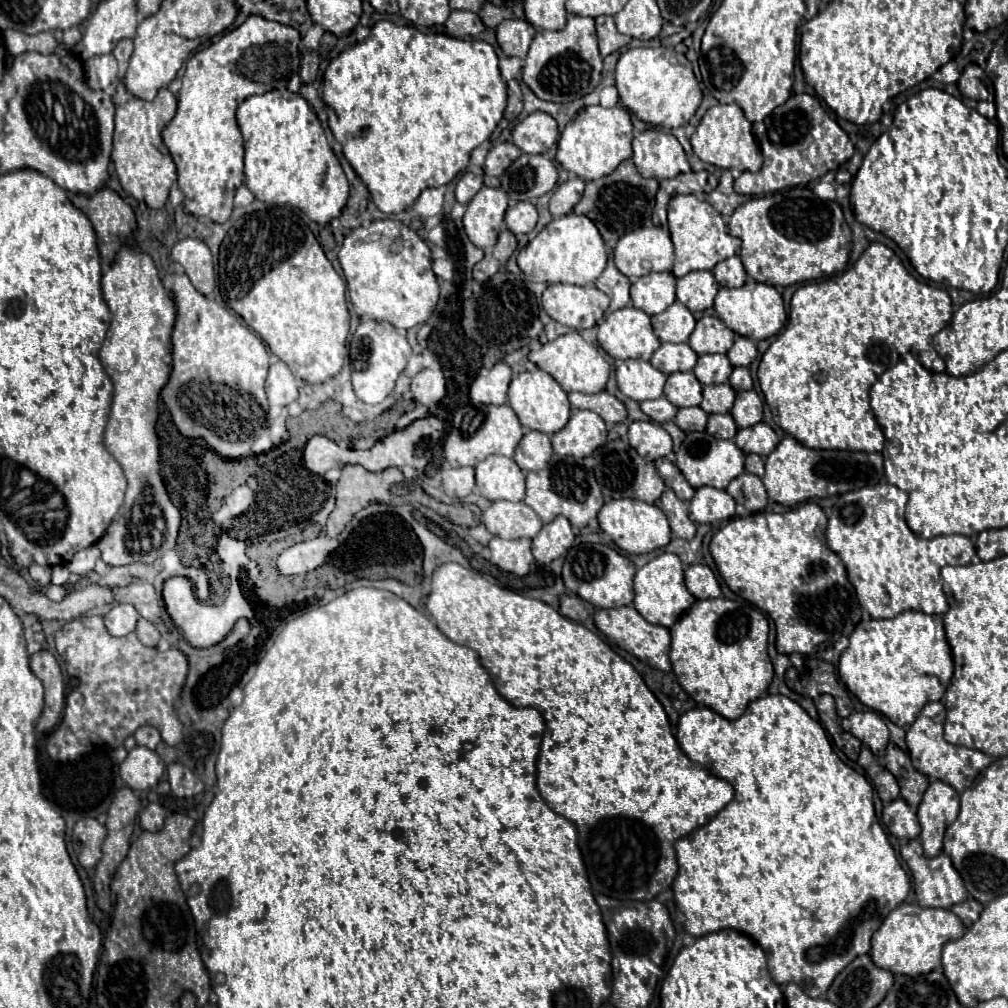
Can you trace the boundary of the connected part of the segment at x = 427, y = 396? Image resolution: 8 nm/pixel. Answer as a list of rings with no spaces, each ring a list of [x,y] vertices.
[[[421,370],[411,382],[413,398],[425,406],[439,402],[445,396],[445,378],[441,370]]]

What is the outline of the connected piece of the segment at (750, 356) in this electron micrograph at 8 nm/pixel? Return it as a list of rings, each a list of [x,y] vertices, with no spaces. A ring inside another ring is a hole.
[[[737,336],[735,344],[727,352],[727,356],[729,356],[733,366],[749,366],[755,360],[755,356],[757,356],[757,344],[751,338]]]

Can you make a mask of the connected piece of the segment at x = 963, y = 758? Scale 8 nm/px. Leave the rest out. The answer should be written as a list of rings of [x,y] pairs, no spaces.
[[[929,702],[919,712],[917,720],[907,728],[907,750],[909,750],[913,766],[921,774],[943,780],[943,782],[951,784],[957,792],[963,792],[977,778],[977,774],[983,772],[991,764],[991,758],[975,748],[953,746],[953,744],[945,742],[943,724],[945,724],[945,706],[941,702]]]

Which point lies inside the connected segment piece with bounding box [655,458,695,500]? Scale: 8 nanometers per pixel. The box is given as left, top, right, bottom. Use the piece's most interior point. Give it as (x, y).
(669, 472)

